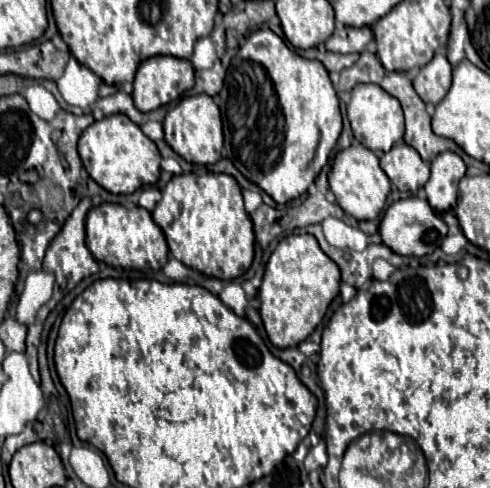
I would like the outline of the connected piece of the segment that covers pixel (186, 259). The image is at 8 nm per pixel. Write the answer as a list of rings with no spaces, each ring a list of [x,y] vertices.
[[[180,174],[174,176],[166,188],[162,190],[162,200],[156,204],[152,218],[158,226],[162,226],[162,232],[166,236],[170,254],[186,264],[188,268],[194,268],[206,276],[214,276],[220,280],[232,280],[242,276],[254,258],[254,234],[252,234],[252,220],[244,212],[242,204],[242,190],[236,184],[236,180],[228,174]]]

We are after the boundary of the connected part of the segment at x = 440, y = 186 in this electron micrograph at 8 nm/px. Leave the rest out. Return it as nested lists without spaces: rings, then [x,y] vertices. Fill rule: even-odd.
[[[444,152],[432,160],[430,180],[426,182],[424,190],[428,194],[428,204],[438,214],[456,208],[458,182],[462,180],[462,176],[466,176],[466,164],[458,154]]]

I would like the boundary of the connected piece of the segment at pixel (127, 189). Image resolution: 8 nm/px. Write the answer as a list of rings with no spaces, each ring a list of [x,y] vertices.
[[[112,114],[88,126],[78,142],[84,170],[112,194],[134,194],[142,186],[156,184],[160,176],[160,152],[156,144],[124,114]]]

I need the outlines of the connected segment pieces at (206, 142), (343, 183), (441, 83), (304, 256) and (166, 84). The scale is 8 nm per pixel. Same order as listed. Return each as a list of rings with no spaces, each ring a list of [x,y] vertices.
[[[198,94],[198,96],[186,96],[182,98],[164,118],[162,122],[164,126],[164,138],[168,142],[168,146],[186,162],[192,164],[216,164],[220,160],[220,152],[222,152],[222,118],[220,118],[220,110],[214,104],[214,100],[206,94]]]
[[[362,144],[350,146],[350,148],[336,154],[336,160],[334,160],[334,166],[330,170],[328,182],[330,182],[330,190],[336,196],[338,206],[346,214],[354,216],[356,220],[374,220],[374,218],[378,218],[378,214],[382,212],[382,208],[386,204],[386,196],[390,192],[388,176],[384,174],[384,170],[380,170],[376,154],[372,150],[368,150],[366,146],[362,146]]]
[[[438,50],[424,68],[418,70],[414,78],[414,90],[426,104],[438,104],[450,90],[452,84],[452,66],[446,60],[446,52]]]
[[[310,234],[286,236],[272,252],[264,280],[258,290],[260,316],[266,334],[276,348],[292,348],[304,342],[318,322],[322,322],[330,302],[338,296],[340,270],[338,266],[320,250],[318,242]]]
[[[154,56],[140,64],[134,80],[134,104],[140,112],[152,112],[160,104],[178,100],[194,86],[194,66],[190,60]]]

